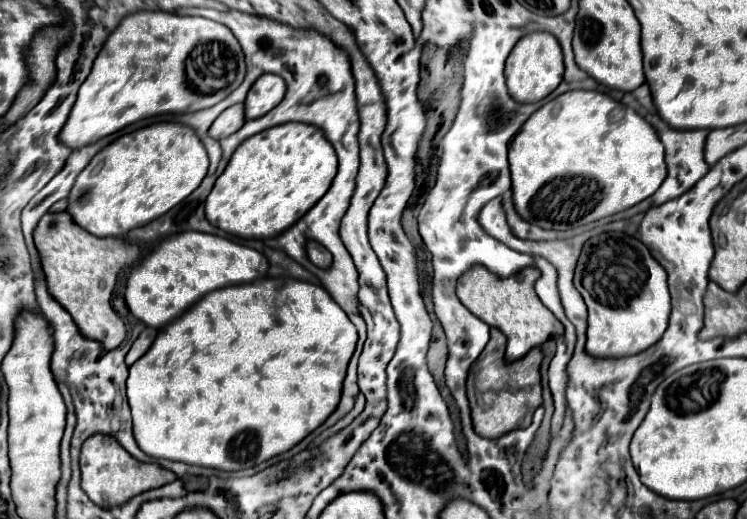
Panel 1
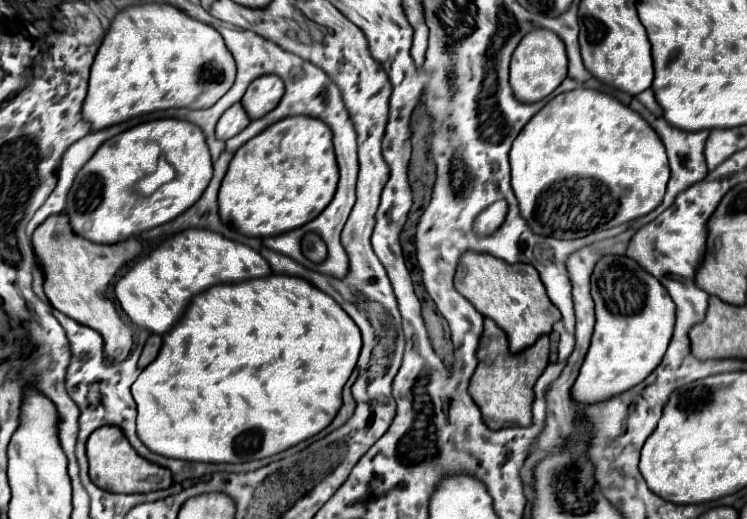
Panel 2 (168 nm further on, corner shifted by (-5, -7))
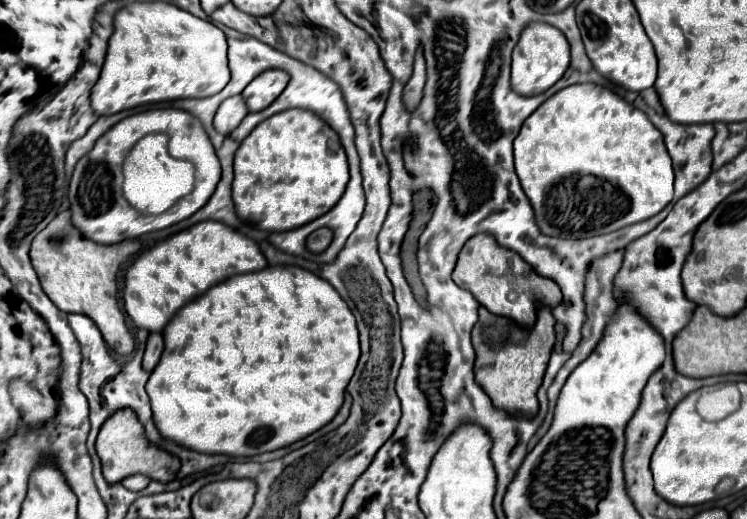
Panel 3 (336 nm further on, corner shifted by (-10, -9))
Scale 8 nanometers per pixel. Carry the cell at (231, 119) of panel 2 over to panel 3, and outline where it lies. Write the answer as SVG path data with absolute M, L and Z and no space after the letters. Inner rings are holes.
M240 94L230 96L230 98L226 98L226 100L220 104L220 108L216 110L214 128L216 128L220 134L228 136L228 134L242 122L242 118L246 116L246 112L248 112L248 108L246 108L242 96L240 96Z

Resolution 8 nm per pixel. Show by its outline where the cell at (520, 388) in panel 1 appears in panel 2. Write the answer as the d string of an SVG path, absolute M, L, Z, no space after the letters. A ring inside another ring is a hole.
M485 318L485 332L477 350L479 366L471 378L469 394L483 414L483 422L491 430L503 430L513 426L531 426L531 404L533 404L533 386L537 378L549 364L549 338L541 336L531 348L511 354L507 348L507 334L491 320Z

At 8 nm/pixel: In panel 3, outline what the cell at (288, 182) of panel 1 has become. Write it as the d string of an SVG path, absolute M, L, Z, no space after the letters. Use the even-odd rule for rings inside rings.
M290 108L266 118L242 140L234 156L232 196L244 222L282 232L326 214L344 194L348 178L340 136L314 112Z

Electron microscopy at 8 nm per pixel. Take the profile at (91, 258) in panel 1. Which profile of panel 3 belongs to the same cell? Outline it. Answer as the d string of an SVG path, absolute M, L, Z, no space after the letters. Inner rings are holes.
M60 212L42 232L36 234L30 248L30 260L40 278L44 294L62 310L86 314L102 332L102 338L116 354L130 354L134 340L124 324L124 314L116 304L116 272L132 254L140 250L138 240L124 240L120 244L102 246L78 232L70 222L70 212ZM118 344L118 350L116 350Z

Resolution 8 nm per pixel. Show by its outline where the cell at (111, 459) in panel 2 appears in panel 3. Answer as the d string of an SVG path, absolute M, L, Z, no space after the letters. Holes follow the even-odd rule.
M130 408L118 410L114 416L110 416L102 424L100 434L96 438L96 452L102 460L102 474L110 484L116 484L122 478L132 476L132 474L146 474L152 480L170 482L176 478L176 474L180 470L180 460L174 454L148 442L146 434L144 434L144 426L140 424L138 416Z

